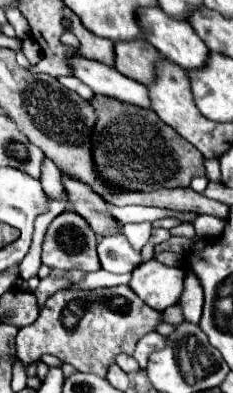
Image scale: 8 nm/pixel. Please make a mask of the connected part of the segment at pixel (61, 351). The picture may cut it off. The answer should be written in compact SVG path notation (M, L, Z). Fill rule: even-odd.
M129 286L101 288L93 292L59 290L41 308L39 318L17 334L17 360L25 364L37 362L43 354L53 354L73 364L79 372L107 376L109 364L117 354L133 354L139 338L161 324L161 314L149 308Z

